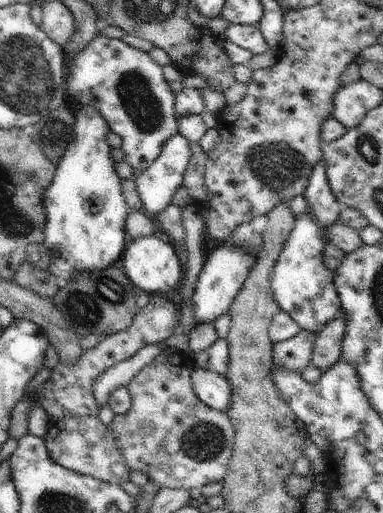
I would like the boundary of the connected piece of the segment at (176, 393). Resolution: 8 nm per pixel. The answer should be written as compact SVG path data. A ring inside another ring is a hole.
M161 352L127 384L126 388L131 394L130 410L125 414L114 415L114 420L107 424L115 436L113 443L120 449L126 466L131 471L138 470L146 474L159 490L164 487L187 490L202 488L210 482L220 482L228 472L235 441L234 427L226 413L206 406L196 396L191 381L193 371L182 358L178 360L178 356L174 358Z

